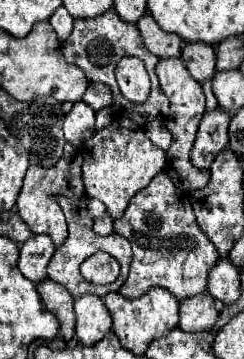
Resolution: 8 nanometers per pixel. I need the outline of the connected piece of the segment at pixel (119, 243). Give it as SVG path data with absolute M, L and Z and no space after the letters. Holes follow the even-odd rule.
M58 196L56 202L60 204L60 208L62 208L64 214L66 214L68 238L66 238L66 242L64 242L60 248L56 248L56 252L54 252L54 256L52 256L50 264L48 264L48 276L50 276L50 280L54 280L54 282L62 284L64 288L68 288L74 298L80 298L80 296L84 296L84 294L94 294L94 296L98 296L98 298L104 298L108 292L116 292L116 290L124 284L124 280L126 280L126 276L128 276L130 244L128 244L122 236L118 236L118 234L96 236L96 232L92 230L92 216L88 214L88 208L86 208L86 198L68 200L68 198ZM98 250L108 252L110 256L114 256L114 258L120 262L120 276L118 276L118 280L112 282L112 284L106 284L106 286L86 284L86 280L82 280L82 274L80 274L80 264L82 264L88 256L92 256L94 252L98 252Z

